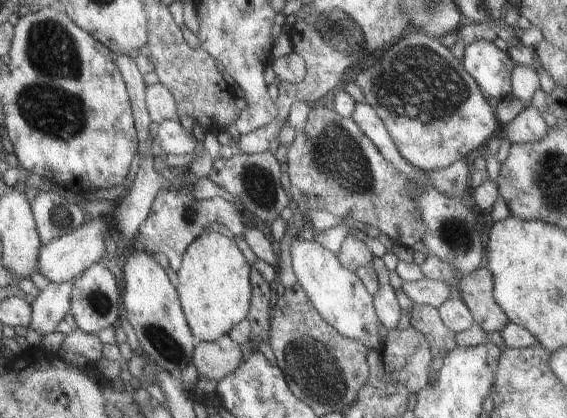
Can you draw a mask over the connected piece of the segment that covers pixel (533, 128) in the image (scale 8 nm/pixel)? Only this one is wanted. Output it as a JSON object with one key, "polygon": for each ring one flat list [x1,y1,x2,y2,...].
{"polygon":[[528,105,512,121,501,126,497,133,510,144,515,144,538,141,547,131,540,112]]}

